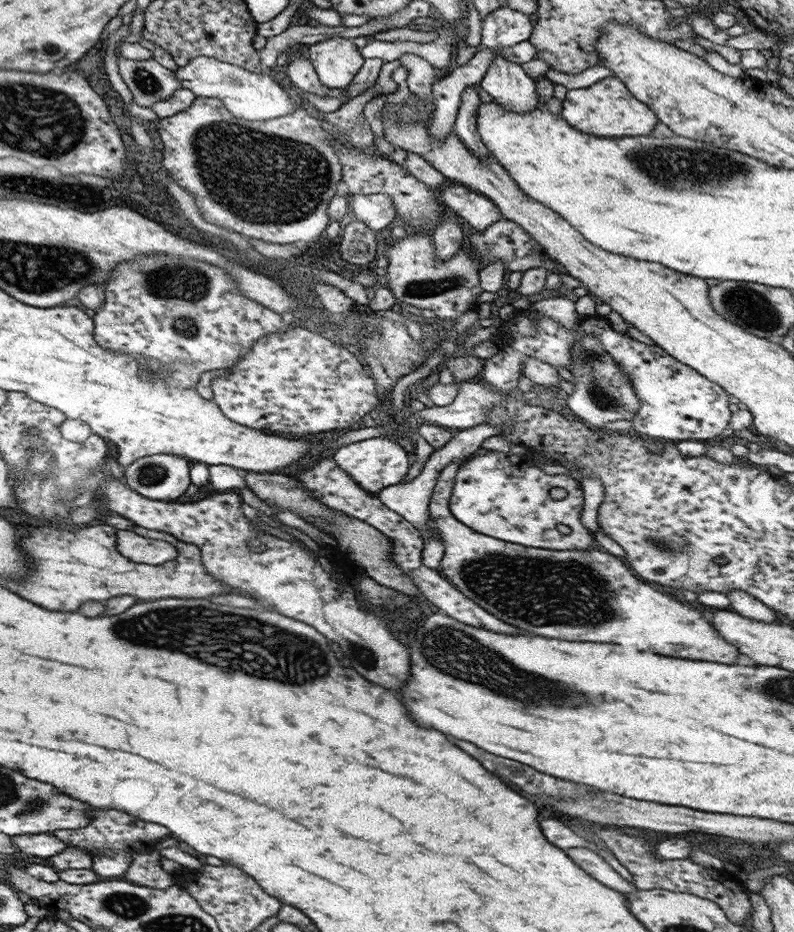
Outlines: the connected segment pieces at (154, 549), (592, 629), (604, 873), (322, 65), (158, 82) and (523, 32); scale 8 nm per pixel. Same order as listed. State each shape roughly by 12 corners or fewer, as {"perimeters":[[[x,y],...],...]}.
{"perimeters":[[[117,530],[123,558],[160,565],[177,556],[173,545]],[[428,502],[437,570],[525,636],[737,662],[703,613],[593,549],[531,549]],[[563,850],[583,872],[620,893],[635,891],[595,850]],[[351,40],[307,47],[323,88],[348,86],[364,61]],[[153,58],[116,64],[137,106],[151,109],[181,89]],[[501,5],[481,20],[480,48],[527,41],[528,16]]]}

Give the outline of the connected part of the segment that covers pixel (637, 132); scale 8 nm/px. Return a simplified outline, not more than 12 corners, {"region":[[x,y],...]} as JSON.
{"region":[[613,74],[567,90],[560,115],[599,137],[644,137],[655,114]]}

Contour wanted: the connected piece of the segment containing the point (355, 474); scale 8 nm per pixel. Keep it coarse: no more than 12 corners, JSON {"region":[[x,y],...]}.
{"region":[[353,442],[332,460],[374,495],[409,468],[396,442]]}

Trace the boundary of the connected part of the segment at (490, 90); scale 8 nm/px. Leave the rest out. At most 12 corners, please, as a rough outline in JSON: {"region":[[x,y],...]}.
{"region":[[497,56],[478,82],[511,113],[540,109],[535,81]]}

